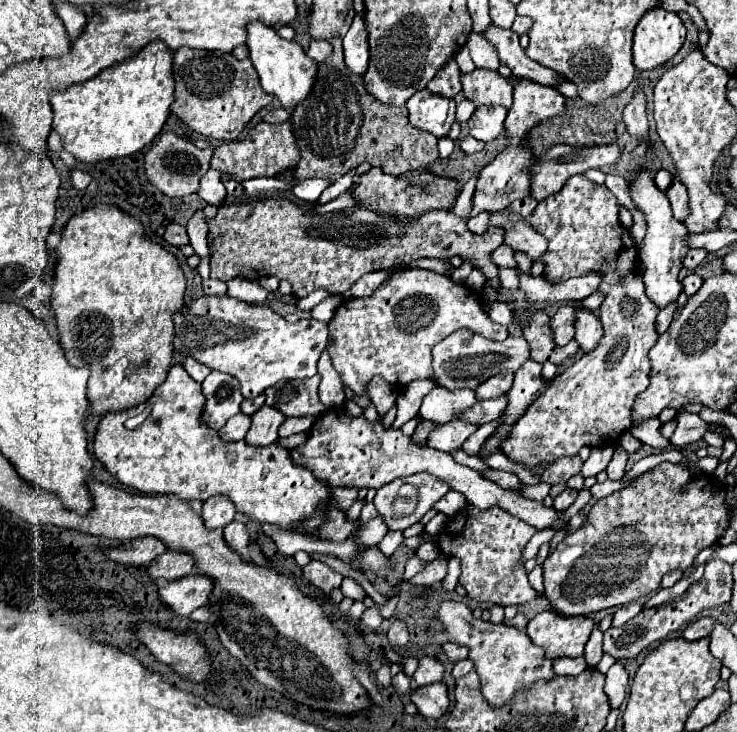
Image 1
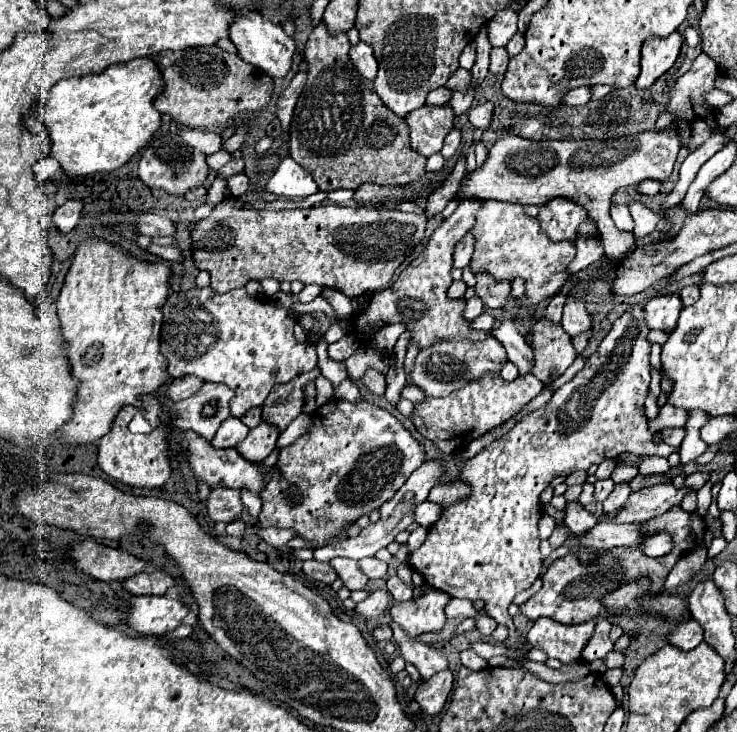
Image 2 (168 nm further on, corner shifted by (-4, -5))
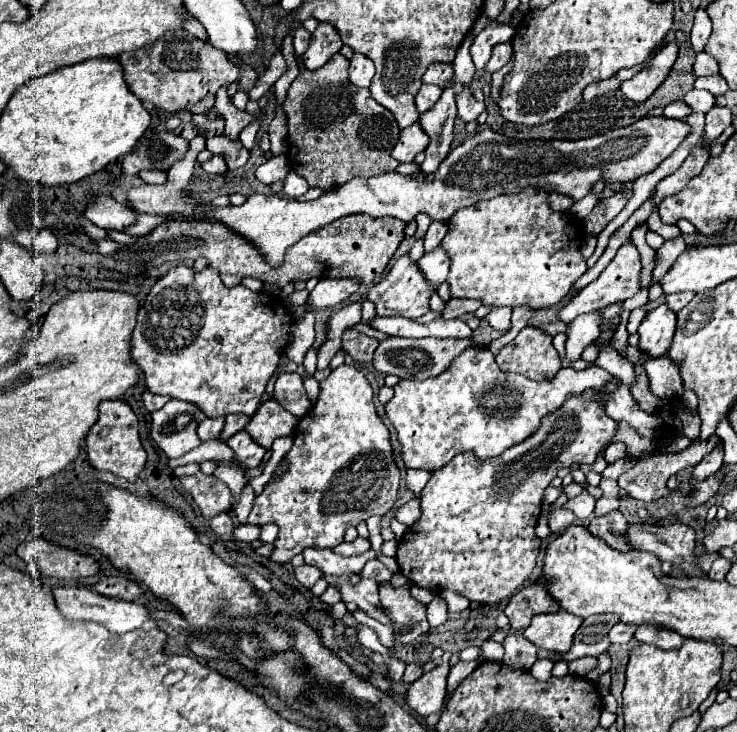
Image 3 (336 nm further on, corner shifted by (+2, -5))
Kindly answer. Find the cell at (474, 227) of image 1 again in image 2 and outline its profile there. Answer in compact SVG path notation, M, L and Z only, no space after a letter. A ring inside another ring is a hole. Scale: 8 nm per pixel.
M469 231L463 241L459 241L459 245L455 245L455 253L453 253L453 265L455 267L465 267L471 261L471 255L475 251L475 235Z

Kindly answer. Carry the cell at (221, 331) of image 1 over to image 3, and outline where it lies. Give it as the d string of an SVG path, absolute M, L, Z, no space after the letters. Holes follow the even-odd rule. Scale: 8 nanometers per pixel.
M177 265L169 269L143 299L133 329L131 357L143 371L145 387L155 395L169 395L171 399L193 403L207 417L229 413L253 415L261 405L267 381L279 365L279 353L283 353L287 345L289 327L291 315L283 301L279 299L277 303L271 293L253 293L243 285L225 287L213 267L195 271L187 265Z

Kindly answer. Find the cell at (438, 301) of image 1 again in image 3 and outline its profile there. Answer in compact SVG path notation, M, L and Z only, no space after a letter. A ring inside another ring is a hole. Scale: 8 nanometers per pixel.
M403 255L395 261L395 265L387 273L387 277L369 289L367 299L375 303L377 315L381 315L381 317L399 315L399 317L407 317L407 319L419 319L421 315L425 315L429 311L431 293L433 291L429 289L425 277L421 277L421 273L417 273L417 263L413 263L409 259L409 255Z

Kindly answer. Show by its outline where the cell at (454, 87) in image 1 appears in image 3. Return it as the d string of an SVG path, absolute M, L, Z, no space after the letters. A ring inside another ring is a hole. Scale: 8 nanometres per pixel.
M421 85L417 99L415 99L417 111L425 113L427 109L431 109L435 105L435 101L441 97L441 93L443 93L443 87L439 87L439 85Z

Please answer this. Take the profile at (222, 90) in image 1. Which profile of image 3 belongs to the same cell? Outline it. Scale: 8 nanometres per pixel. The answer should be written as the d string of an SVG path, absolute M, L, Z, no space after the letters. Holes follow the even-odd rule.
M185 29L167 31L161 41L155 41L149 49L137 49L129 53L121 53L117 61L123 67L125 81L129 89L145 101L147 97L157 105L157 109L165 109L167 113L185 109L187 105L199 103L207 95L215 95L221 85L231 85L235 79L241 77L239 89L251 91L257 81L257 71L249 65L233 65L227 55L219 49L213 49L209 43L203 43L195 35L187 33Z

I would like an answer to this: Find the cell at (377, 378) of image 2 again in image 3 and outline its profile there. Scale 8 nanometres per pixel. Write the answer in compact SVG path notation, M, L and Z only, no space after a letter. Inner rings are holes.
M351 327L343 333L343 349L359 363L369 363L373 359L373 351L375 351L377 343L379 343L379 339L367 337L365 333L351 329Z

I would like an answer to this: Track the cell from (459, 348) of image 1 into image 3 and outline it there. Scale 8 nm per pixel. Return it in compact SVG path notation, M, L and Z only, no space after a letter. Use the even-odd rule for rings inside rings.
M385 337L379 341L375 355L373 355L373 367L379 373L385 375L397 375L401 379L413 377L413 379L429 379L435 377L437 373L443 373L449 367L449 361L457 357L457 353L463 353L473 341L469 339L435 339L435 337L425 337L425 339L405 339L405 337Z

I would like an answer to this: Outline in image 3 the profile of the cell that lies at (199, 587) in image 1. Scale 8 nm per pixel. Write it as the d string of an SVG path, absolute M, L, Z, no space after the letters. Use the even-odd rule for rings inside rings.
M53 587L53 597L57 607L67 619L73 621L93 621L99 625L105 625L113 633L127 633L133 629L147 627L153 623L149 609L141 603L123 603L123 601L109 601L109 597L97 597L91 589L87 587Z

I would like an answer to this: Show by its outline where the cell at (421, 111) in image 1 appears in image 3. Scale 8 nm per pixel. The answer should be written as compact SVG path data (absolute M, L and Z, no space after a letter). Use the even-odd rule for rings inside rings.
M413 123L411 129L401 131L401 137L391 151L391 157L397 159L399 163L411 163L415 159L415 155L425 149L427 143L429 143L429 137L425 137L425 133L421 133L421 127L417 123Z

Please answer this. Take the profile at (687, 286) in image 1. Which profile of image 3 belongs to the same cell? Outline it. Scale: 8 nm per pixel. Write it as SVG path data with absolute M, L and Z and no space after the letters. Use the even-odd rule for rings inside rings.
M671 293L667 295L667 307L675 313L679 313L691 299L693 299L695 293Z

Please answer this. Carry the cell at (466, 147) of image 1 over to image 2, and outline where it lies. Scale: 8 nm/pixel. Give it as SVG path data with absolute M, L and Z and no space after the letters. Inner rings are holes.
M461 155L444 183L429 196L428 207L425 210L427 219L441 213L448 202L457 193L460 181L466 173L466 157Z

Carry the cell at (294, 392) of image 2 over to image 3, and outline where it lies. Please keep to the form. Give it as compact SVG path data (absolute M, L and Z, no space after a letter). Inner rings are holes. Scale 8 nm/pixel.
M269 399L263 405L259 405L257 413L245 425L245 431L253 437L253 441L257 441L261 447L269 451L273 441L277 437L291 435L295 425L297 425L297 419L279 403L275 403L275 399Z

